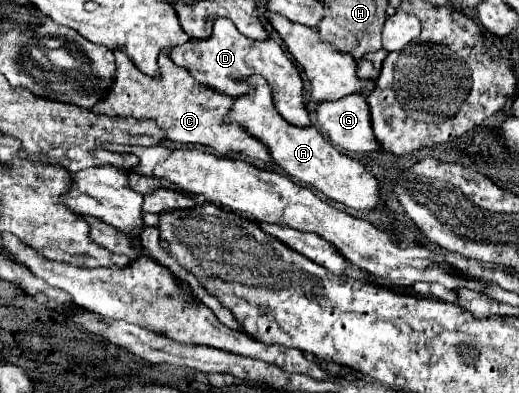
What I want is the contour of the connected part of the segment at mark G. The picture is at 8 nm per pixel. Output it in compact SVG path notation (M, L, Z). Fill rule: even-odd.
M349 95L349 99L317 103L315 117L319 129L333 141L333 145L353 153L379 149L371 129L369 105L365 97Z

